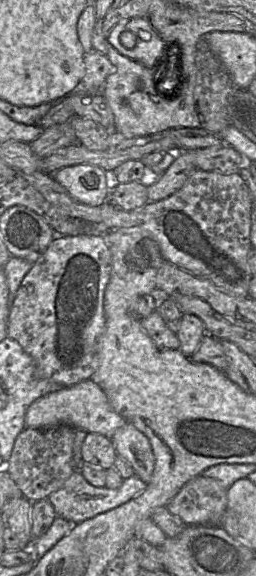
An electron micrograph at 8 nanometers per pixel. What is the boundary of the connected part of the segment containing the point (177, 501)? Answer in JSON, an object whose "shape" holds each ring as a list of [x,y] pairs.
{"shape":[[[202,475],[186,482],[166,505],[186,526],[221,526],[226,507],[227,488]]]}

